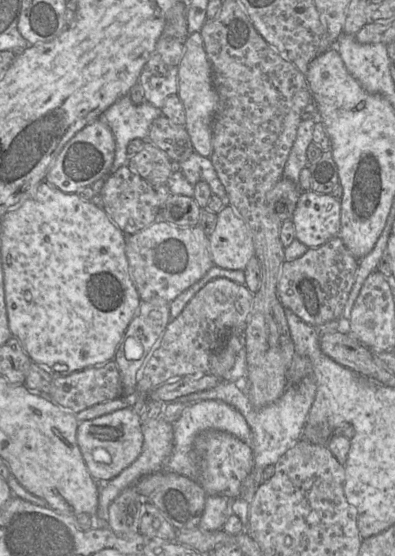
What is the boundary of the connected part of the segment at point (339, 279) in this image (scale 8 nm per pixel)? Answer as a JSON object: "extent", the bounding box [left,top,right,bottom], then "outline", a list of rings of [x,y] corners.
{"extent":[277,237,359,327],"outline":[[[334,237],[317,248],[308,248],[301,257],[283,263],[277,284],[279,300],[285,309],[290,309],[312,327],[319,327],[329,321],[339,319],[353,286],[358,262],[359,260],[346,248],[340,237]]]}

